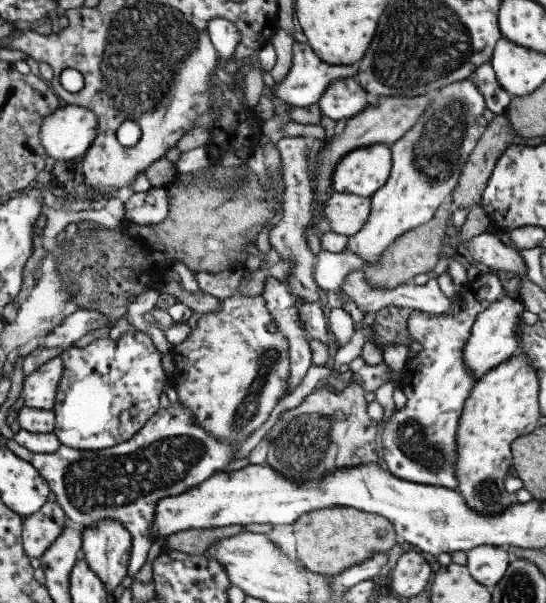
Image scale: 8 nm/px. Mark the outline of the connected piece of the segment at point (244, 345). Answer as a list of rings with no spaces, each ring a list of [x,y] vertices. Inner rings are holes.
[[[235,293],[233,296],[220,299],[220,309],[217,312],[208,312],[207,314],[200,315],[197,322],[197,328],[191,331],[189,338],[176,344],[171,348],[171,354],[173,362],[175,364],[175,370],[173,375],[169,378],[173,383],[173,387],[176,390],[178,399],[176,403],[186,406],[194,416],[194,422],[198,422],[199,426],[202,426],[203,430],[206,430],[211,436],[214,436],[218,440],[224,441],[226,444],[236,442],[236,440],[246,440],[250,434],[253,434],[255,430],[259,430],[267,419],[269,414],[280,398],[286,394],[288,386],[290,386],[290,346],[287,337],[280,331],[276,330],[273,319],[270,313],[270,309],[266,307],[265,299],[262,294],[255,295],[255,297],[249,297]]]

